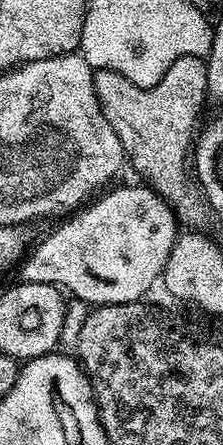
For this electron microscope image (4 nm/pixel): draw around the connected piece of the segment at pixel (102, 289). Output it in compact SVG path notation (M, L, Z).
M145 185L137 186L107 190L89 205L75 210L67 218L71 218L67 223L48 232L39 243L37 240L27 250L22 256L22 262L17 264L17 278L24 283L52 285L91 305L137 303L145 300L149 296L146 294L149 293L150 286L159 282L162 270L166 268L168 253L172 253L172 245L180 234L180 224L174 217L174 210L156 192Z

